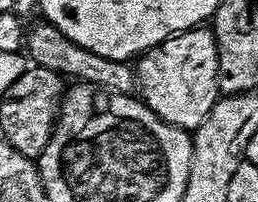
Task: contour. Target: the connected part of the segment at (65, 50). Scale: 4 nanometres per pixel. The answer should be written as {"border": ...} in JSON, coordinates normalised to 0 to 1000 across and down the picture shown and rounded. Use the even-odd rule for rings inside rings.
{"border":[[[143,99],[128,134],[124,124],[109,134],[93,243],[140,322],[198,337],[198,356],[240,371],[256,391],[349,406],[450,465],[516,465],[535,441],[531,371],[519,332],[496,302],[465,307],[430,297],[415,277],[384,277],[368,257],[291,218],[291,198],[260,198],[260,178],[244,178],[244,158],[229,158],[229,139],[213,139],[171,99]]]}

